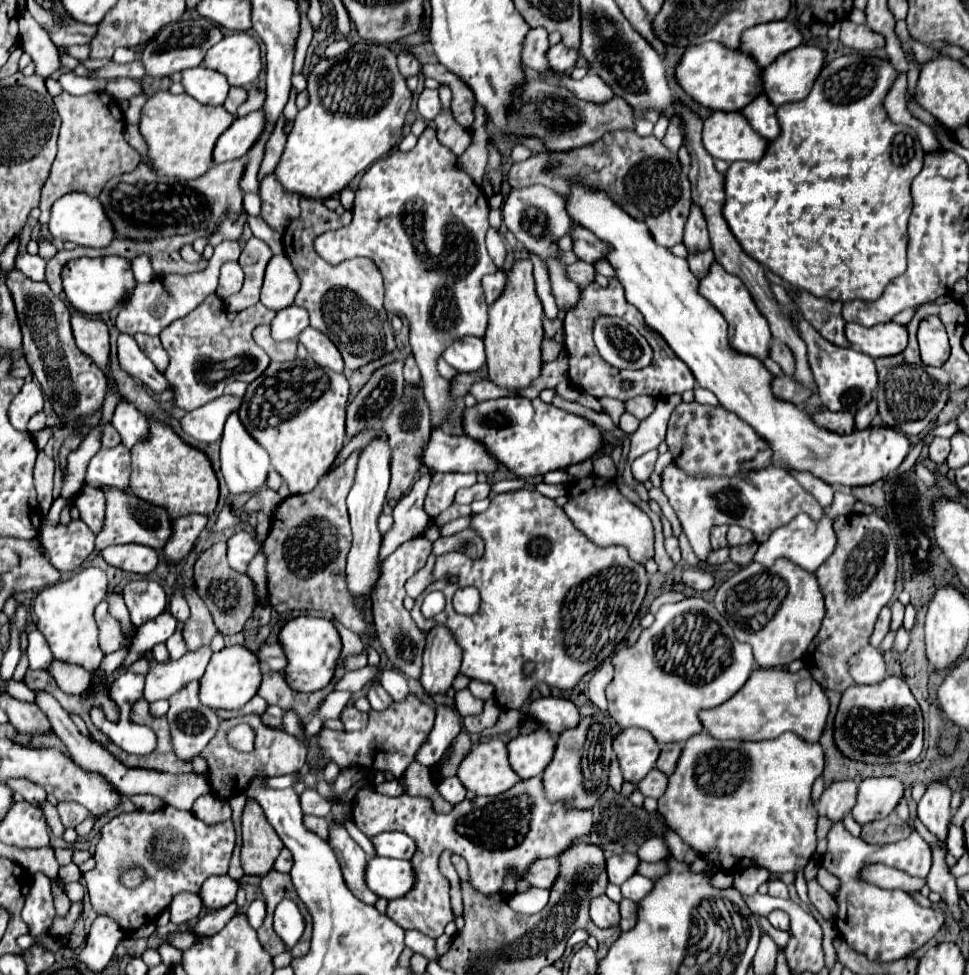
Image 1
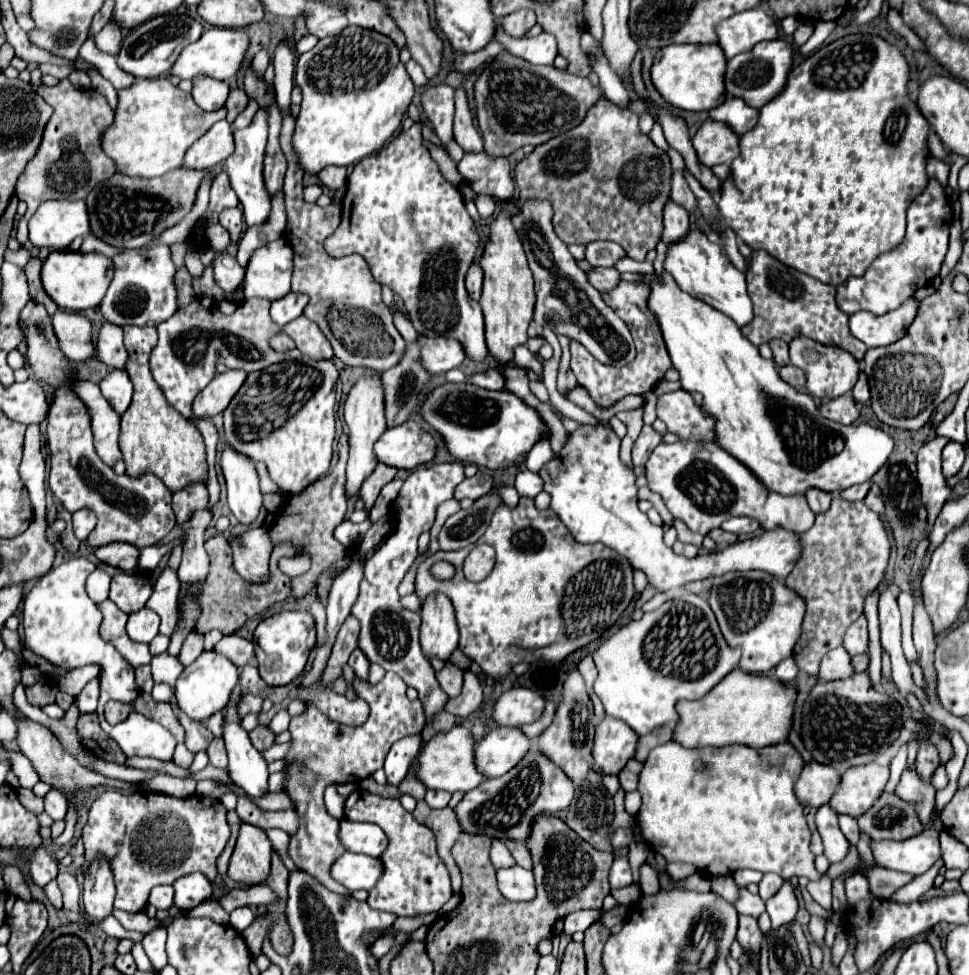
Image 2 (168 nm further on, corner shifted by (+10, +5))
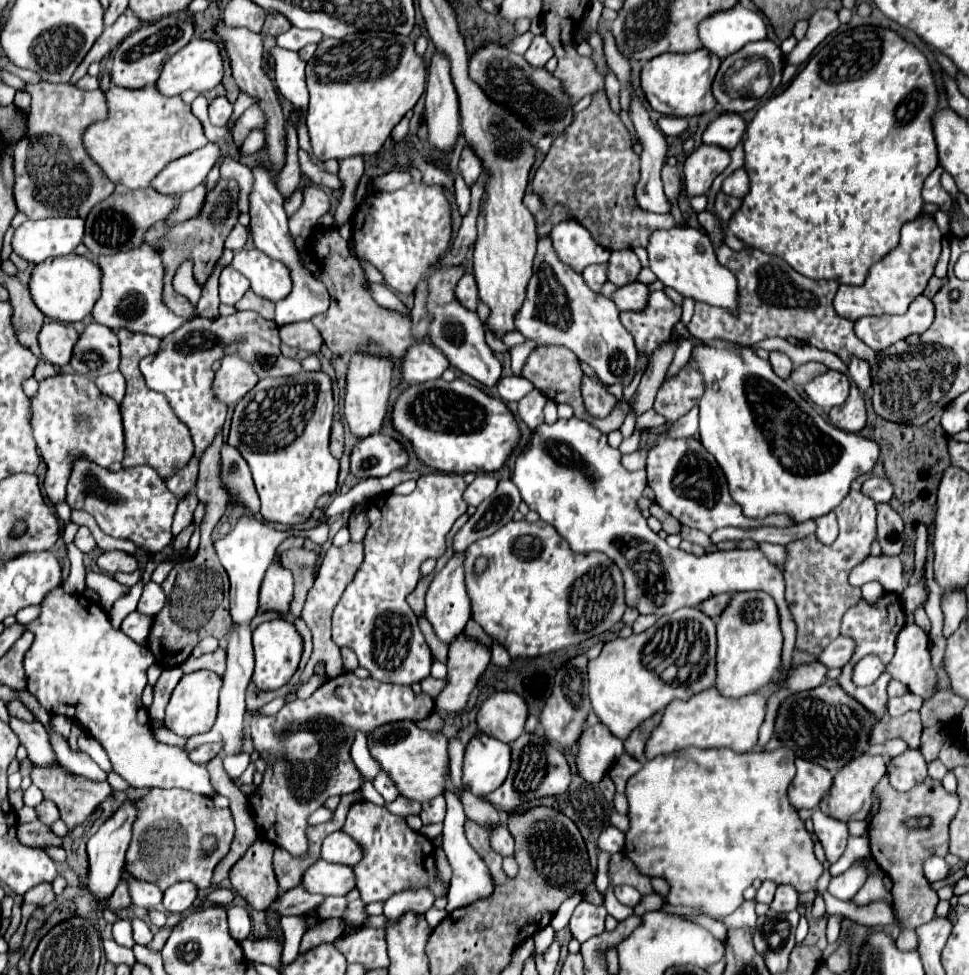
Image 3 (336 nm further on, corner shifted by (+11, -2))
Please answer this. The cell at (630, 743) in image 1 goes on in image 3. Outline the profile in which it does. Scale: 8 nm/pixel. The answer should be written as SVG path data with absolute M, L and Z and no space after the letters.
M596 724L586 728L578 746L580 776L592 784L600 784L620 754L624 754L624 742L606 726Z

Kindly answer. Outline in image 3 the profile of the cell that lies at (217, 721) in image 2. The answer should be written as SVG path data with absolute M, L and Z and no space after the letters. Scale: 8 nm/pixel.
M165 727L159 729L153 728L152 732L156 740L158 740L159 742L164 742L165 744L172 744L172 745L184 747L188 740L188 738L180 737Z

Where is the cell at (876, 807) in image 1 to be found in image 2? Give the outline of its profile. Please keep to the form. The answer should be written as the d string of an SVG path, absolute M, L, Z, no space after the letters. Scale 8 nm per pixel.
M877 761L867 763L865 767L849 767L849 771L841 775L839 787L831 797L829 805L837 813L859 817L869 807L873 807L873 803L885 789L887 779L889 767Z

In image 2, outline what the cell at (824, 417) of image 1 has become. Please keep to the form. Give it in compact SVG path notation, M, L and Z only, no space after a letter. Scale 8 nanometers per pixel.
M843 395L843 397L837 397L837 399L825 401L821 405L821 415L831 419L831 421L837 421L837 423L851 425L859 417L859 407L857 407L857 403L851 395Z

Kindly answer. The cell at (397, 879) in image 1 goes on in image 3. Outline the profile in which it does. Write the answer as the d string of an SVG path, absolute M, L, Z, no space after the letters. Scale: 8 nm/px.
M316 860L304 872L302 886L312 894L346 896L352 888L356 888L354 868L344 866L344 864L332 864L332 862Z

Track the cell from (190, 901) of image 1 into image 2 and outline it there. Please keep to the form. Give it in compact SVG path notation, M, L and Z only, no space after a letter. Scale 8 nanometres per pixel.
M157 885L149 893L149 903L157 909L169 909L173 905L173 887L171 885Z

